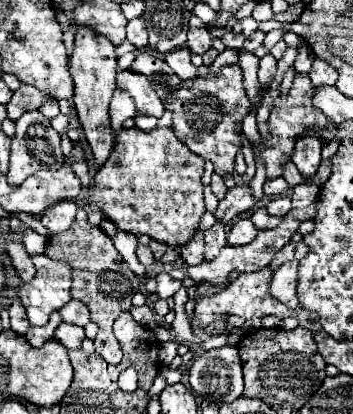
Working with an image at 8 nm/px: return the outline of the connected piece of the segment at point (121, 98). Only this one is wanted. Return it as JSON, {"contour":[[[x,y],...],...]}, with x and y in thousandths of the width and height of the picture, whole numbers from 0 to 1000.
{"contour":[[[329,213],[317,251],[312,251],[312,280],[317,280],[323,329],[346,309],[346,295],[363,285],[380,285],[380,275],[385,275],[385,251],[380,251],[374,232],[363,222],[346,222],[340,213]]]}

